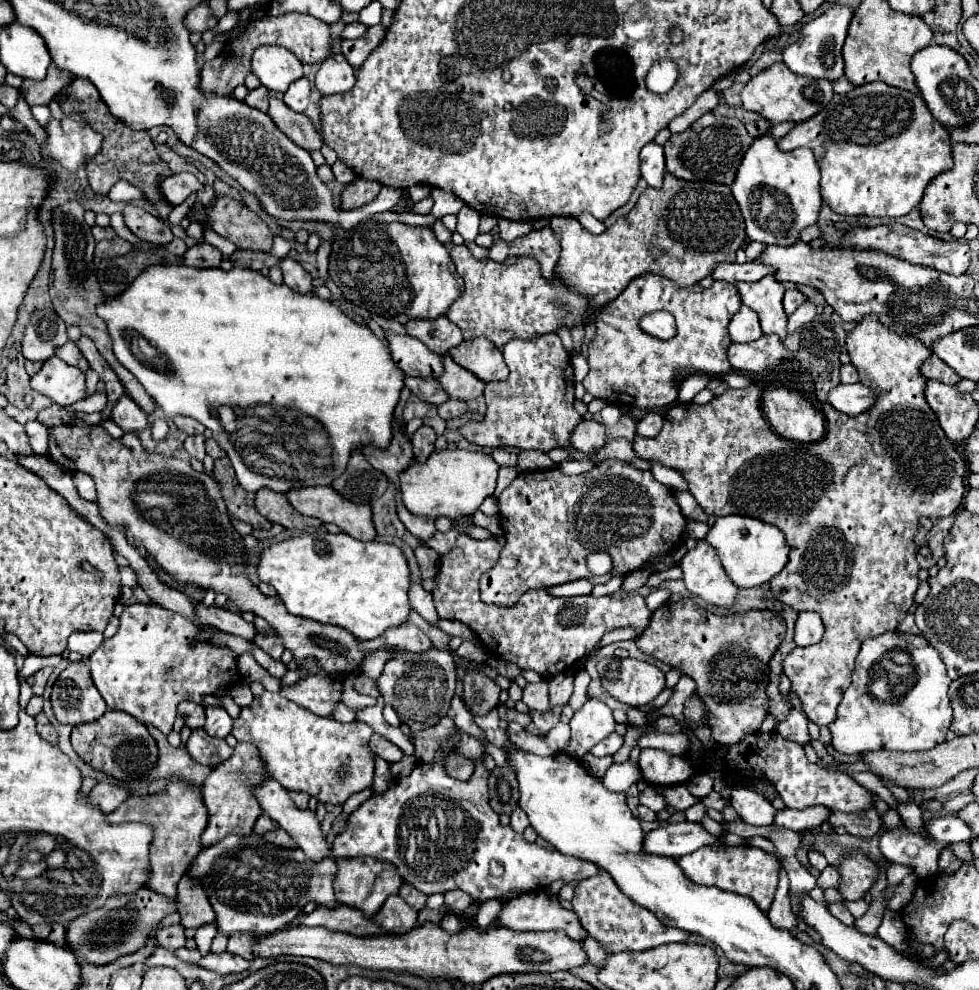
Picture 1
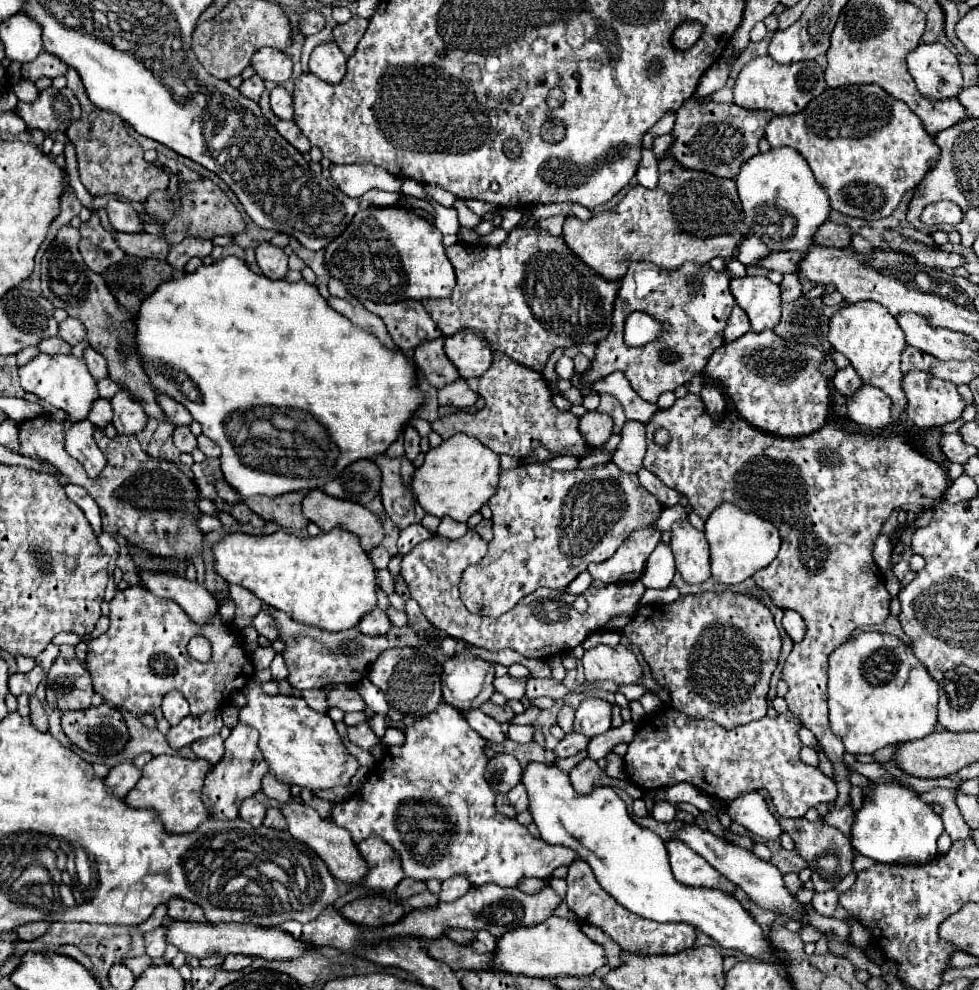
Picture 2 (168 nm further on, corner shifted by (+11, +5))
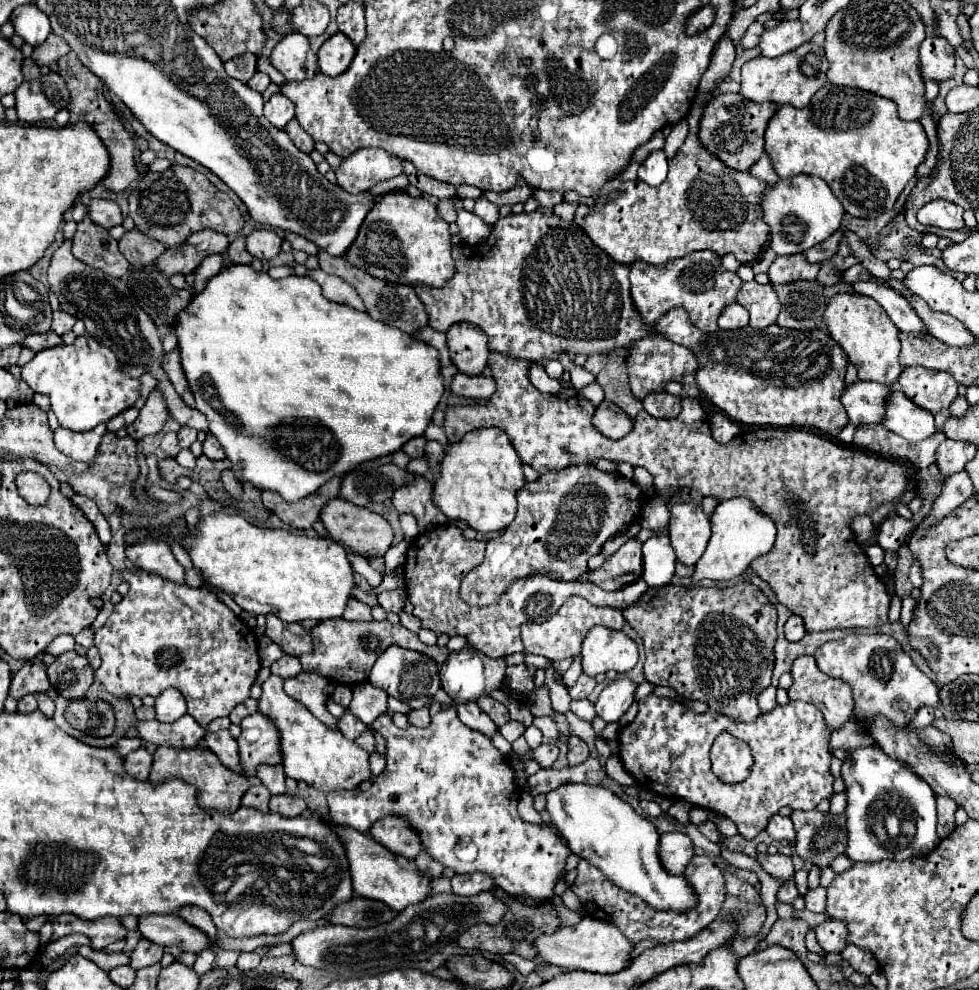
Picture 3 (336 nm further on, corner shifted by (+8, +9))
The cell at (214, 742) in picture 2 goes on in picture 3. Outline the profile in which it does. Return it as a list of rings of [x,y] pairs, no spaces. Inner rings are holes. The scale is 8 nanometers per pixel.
[[[219,730],[215,734],[207,734],[203,738],[203,744],[217,754],[217,758],[233,772],[241,772],[239,766],[239,750],[237,740],[229,734],[229,730]]]

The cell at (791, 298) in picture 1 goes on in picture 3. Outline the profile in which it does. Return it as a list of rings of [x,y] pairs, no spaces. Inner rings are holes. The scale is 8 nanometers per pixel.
[[[801,254],[777,256],[769,268],[769,278],[773,284],[785,286],[797,280],[815,280],[819,272],[819,264],[809,264]]]

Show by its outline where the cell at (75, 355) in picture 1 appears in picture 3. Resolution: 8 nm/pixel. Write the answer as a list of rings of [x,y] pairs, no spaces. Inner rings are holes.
[[[53,332],[29,334],[29,338],[25,338],[25,342],[21,342],[21,346],[29,346],[33,352],[47,350],[47,348],[53,348],[53,346],[59,346],[59,344],[63,344],[63,340],[61,340],[59,334],[53,334]]]

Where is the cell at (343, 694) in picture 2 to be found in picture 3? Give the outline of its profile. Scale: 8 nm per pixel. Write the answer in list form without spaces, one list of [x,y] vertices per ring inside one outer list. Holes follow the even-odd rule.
[[[369,682],[359,684],[353,688],[353,700],[349,704],[349,710],[367,726],[375,722],[377,716],[387,712],[387,694],[381,688],[369,686]]]

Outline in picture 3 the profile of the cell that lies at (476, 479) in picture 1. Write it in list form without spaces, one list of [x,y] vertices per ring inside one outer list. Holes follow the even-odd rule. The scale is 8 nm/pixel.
[[[477,428],[447,446],[439,462],[439,478],[433,484],[433,504],[449,520],[465,520],[479,532],[495,532],[515,518],[515,492],[523,486],[521,460],[501,428]]]

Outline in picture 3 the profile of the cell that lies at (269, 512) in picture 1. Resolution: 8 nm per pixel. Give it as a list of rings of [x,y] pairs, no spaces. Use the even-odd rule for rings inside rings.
[[[333,478],[329,482],[325,482],[315,494],[309,494],[297,502],[285,502],[279,494],[273,494],[269,490],[261,492],[261,500],[263,506],[277,514],[287,526],[291,528],[311,528],[317,518],[319,518],[319,510],[331,500],[339,496],[339,484],[341,478]]]

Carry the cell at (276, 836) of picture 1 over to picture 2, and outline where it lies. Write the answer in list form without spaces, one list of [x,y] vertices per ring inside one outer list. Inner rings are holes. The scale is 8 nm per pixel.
[[[268,808],[266,810],[266,818],[264,818],[264,826],[272,826],[272,828],[278,828],[278,830],[286,830],[286,818],[282,814],[280,808]]]

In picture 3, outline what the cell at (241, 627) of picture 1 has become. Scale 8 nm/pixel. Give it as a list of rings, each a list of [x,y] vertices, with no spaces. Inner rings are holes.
[[[145,540],[127,548],[127,558],[141,570],[153,572],[169,582],[185,584],[185,568],[175,560],[165,542]]]

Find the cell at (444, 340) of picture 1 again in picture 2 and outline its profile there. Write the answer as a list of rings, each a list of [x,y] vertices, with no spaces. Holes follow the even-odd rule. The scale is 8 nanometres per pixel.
[[[366,300],[360,302],[366,310],[382,318],[390,338],[404,352],[410,352],[424,340],[436,340],[442,336],[438,326],[418,300],[406,300],[396,304],[376,304]]]

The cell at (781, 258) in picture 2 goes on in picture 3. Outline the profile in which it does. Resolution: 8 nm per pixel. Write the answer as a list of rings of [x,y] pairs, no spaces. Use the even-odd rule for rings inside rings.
[[[839,230],[837,234],[833,234],[833,236],[831,236],[831,238],[827,238],[825,242],[821,242],[821,244],[813,246],[811,250],[803,252],[805,260],[807,260],[807,262],[811,262],[811,264],[817,264],[817,262],[829,260],[829,258],[837,252],[837,244],[839,244],[839,240],[841,240],[841,238],[843,238],[843,232]]]

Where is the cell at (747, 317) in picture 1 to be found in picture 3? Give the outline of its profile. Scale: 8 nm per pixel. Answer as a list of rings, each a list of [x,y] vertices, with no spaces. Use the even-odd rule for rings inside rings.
[[[729,304],[727,310],[723,310],[719,318],[719,328],[721,330],[737,330],[749,324],[749,314],[741,304]]]

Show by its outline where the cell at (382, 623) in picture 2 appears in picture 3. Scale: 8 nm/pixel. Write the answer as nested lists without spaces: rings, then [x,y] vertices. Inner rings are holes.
[[[353,598],[353,602],[349,602],[349,610],[345,610],[345,620],[357,620],[357,622],[371,622],[373,614],[371,614],[371,606],[359,602],[357,598]]]

